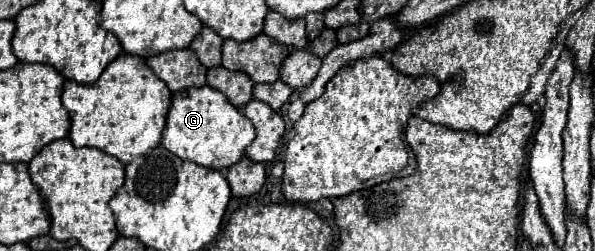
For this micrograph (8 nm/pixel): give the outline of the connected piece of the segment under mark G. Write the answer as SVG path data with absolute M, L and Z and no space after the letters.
M203 85L191 87L189 91L173 93L161 139L161 145L165 145L167 151L171 151L173 155L189 159L207 169L225 171L227 167L237 163L237 159L241 159L241 155L245 153L253 139L255 139L253 125L249 123L249 119L245 119L245 115L237 107L233 107L225 99L225 95L221 95L221 91Z

